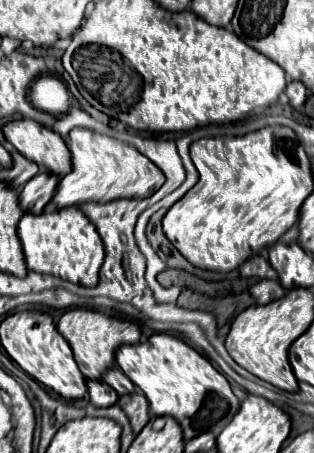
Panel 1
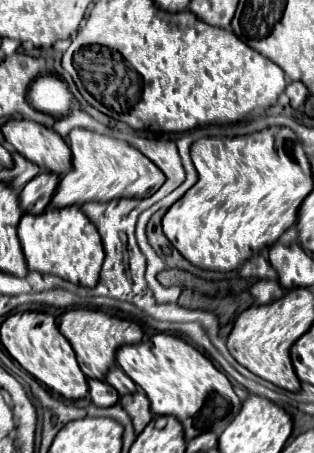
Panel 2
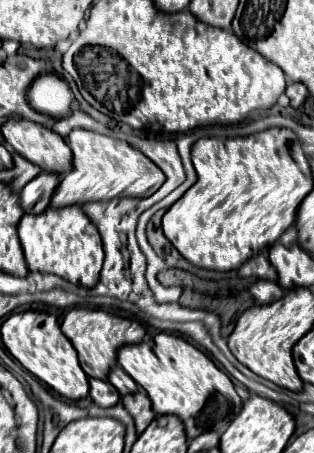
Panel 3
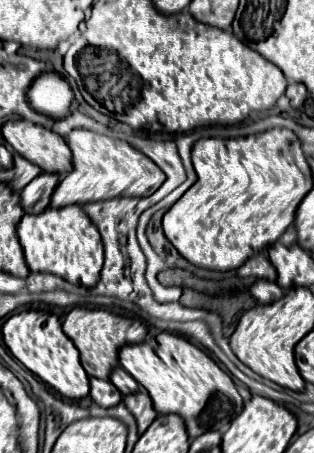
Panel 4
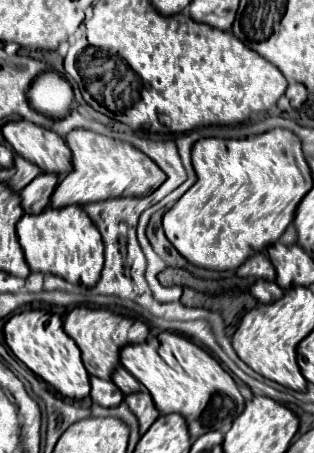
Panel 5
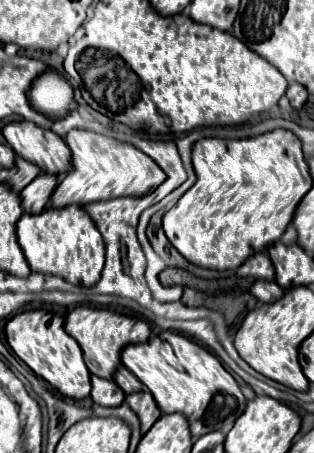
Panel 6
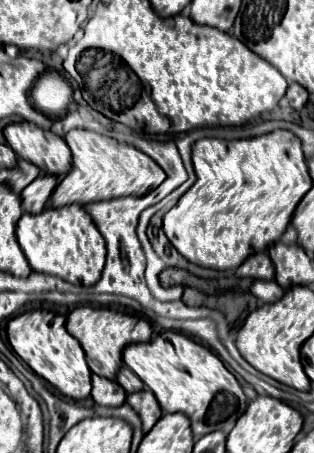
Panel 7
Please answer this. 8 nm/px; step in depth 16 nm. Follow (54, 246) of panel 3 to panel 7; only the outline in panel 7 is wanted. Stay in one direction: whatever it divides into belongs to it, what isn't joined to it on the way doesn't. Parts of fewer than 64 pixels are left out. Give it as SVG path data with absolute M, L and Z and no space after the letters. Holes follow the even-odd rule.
M80 204L46 208L36 216L24 214L18 220L16 234L18 234L18 244L24 250L24 256L34 272L52 274L80 286L92 286L100 280L106 260L104 238Z

